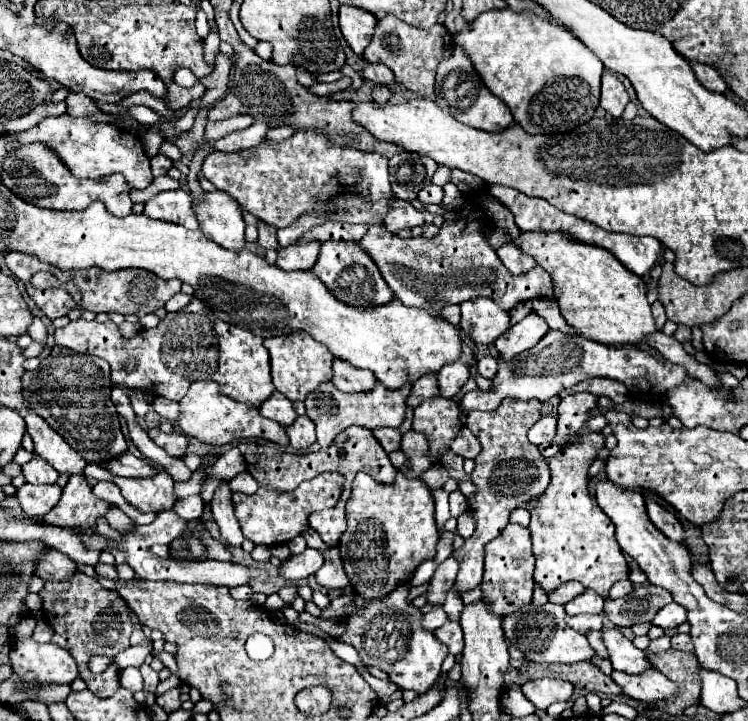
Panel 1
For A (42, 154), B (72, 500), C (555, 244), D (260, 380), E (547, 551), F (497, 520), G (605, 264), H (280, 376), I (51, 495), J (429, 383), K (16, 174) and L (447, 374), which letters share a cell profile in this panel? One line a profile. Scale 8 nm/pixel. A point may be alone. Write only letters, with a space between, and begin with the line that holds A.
A K
B
C G
D
E
F
H
I
J
L

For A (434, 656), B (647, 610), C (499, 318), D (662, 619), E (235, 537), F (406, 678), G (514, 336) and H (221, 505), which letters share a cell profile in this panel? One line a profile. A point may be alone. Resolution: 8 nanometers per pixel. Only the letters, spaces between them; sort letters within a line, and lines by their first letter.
A F
B
C
D
E H
G

